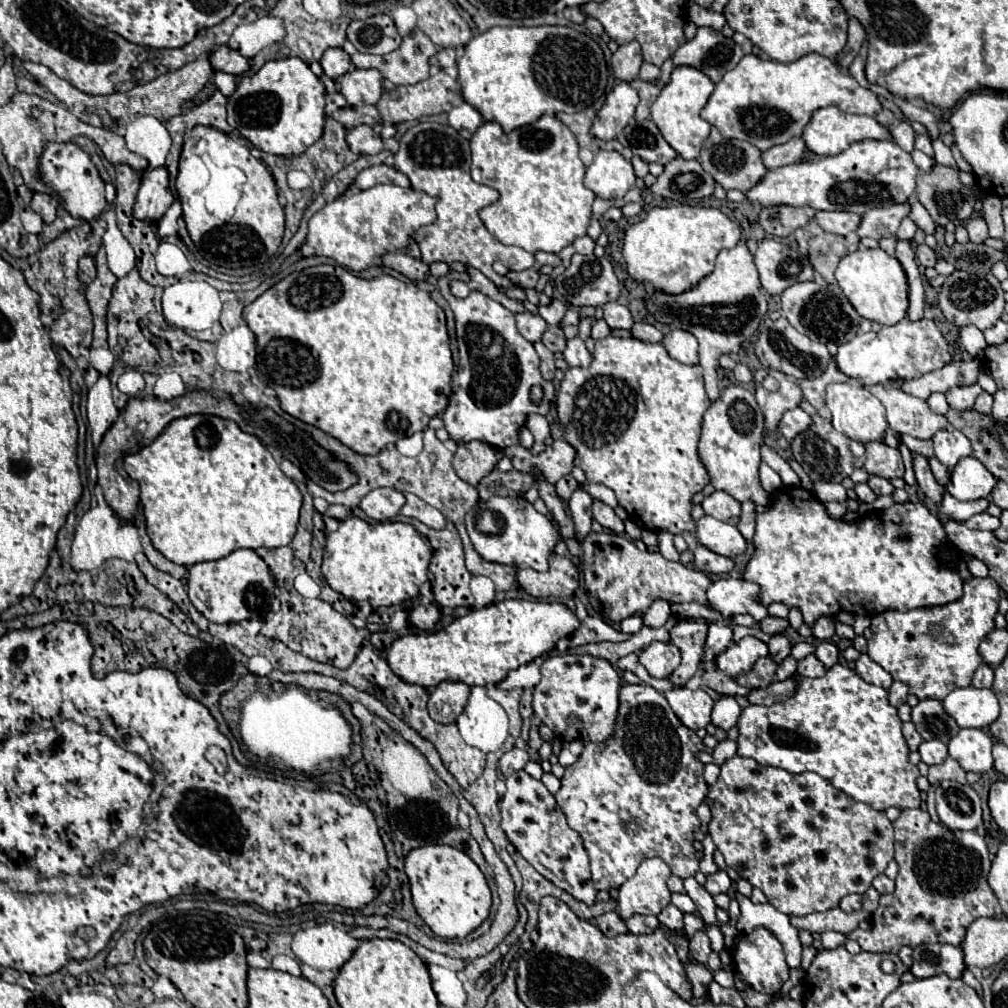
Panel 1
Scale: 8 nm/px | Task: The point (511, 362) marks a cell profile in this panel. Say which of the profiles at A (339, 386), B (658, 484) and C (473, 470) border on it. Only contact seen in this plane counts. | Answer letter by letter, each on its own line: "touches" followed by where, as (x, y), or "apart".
A: touches (451, 392)
B: touches (555, 395)
C: touches (484, 442)

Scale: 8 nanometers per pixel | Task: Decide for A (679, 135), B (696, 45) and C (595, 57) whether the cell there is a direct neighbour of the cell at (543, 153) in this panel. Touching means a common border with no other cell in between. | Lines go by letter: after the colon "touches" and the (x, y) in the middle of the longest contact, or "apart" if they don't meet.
A: apart
B: apart
C: touches (519, 126)

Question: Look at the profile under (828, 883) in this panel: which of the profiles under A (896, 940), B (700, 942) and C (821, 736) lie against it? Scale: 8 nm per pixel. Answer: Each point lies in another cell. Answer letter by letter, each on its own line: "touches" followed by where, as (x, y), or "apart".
A: touches (893, 839)
B: apart
C: touches (816, 774)

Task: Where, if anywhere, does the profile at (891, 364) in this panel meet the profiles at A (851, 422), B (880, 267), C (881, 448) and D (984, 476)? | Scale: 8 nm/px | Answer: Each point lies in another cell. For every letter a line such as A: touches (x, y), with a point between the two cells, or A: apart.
A: touches (858, 383)
B: touches (896, 323)
C: apart
D: apart

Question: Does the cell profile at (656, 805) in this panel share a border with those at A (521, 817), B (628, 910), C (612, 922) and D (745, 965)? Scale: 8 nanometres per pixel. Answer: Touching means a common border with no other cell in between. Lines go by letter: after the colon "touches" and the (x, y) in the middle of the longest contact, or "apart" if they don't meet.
A: touches (580, 836)
B: touches (640, 863)
C: apart
D: apart

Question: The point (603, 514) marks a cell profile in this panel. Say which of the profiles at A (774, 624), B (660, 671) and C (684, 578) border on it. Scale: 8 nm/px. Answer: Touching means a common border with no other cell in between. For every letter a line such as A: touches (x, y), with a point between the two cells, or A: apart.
A: apart
B: apart
C: touches (614, 532)

